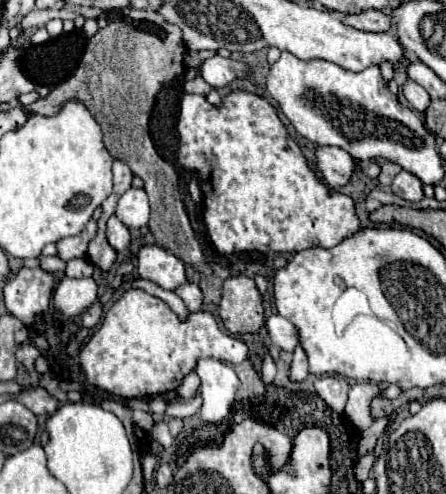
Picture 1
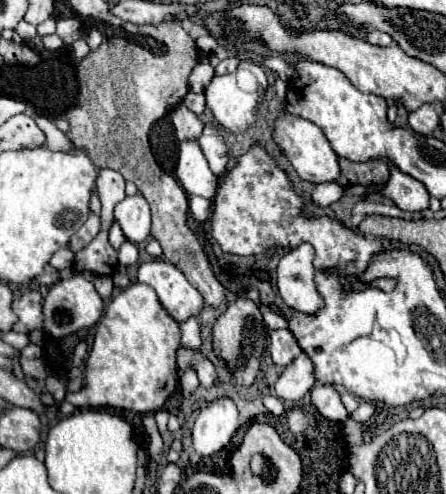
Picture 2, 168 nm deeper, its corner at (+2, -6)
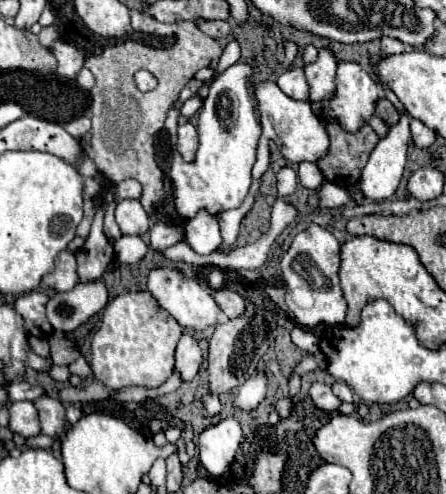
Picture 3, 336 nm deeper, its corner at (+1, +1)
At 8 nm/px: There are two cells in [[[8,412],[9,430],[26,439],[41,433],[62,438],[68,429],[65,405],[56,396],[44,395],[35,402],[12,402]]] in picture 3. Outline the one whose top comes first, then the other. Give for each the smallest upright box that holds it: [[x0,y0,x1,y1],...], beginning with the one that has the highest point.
[[35,395,68,437],[9,401,41,439]]

